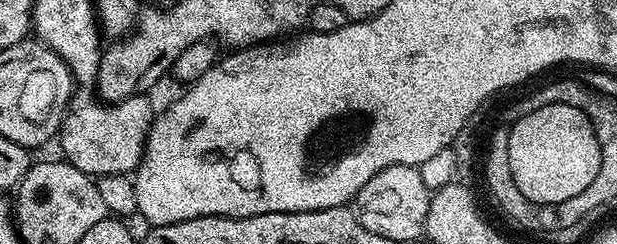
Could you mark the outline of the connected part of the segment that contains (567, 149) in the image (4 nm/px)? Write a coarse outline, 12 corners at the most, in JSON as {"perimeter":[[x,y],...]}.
{"perimeter":[[543,103],[508,126],[515,187],[540,205],[599,175],[593,120]]}

